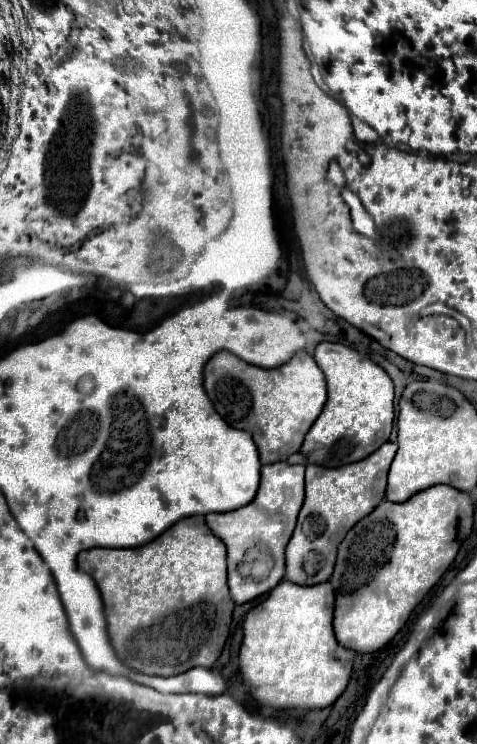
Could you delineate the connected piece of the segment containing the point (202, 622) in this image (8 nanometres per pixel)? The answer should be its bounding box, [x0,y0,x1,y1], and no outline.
[77,517,235,677]

